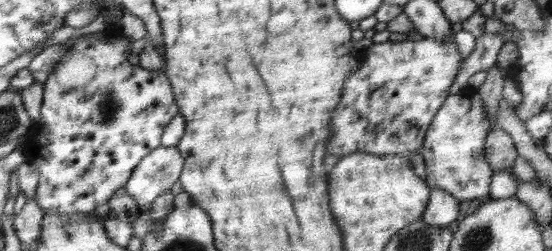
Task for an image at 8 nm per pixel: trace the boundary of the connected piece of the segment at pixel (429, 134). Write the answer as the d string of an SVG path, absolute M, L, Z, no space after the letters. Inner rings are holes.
M477 91L460 92L443 102L425 134L422 151L429 188L441 188L460 202L489 196L494 171L483 153L486 135L491 131Z

